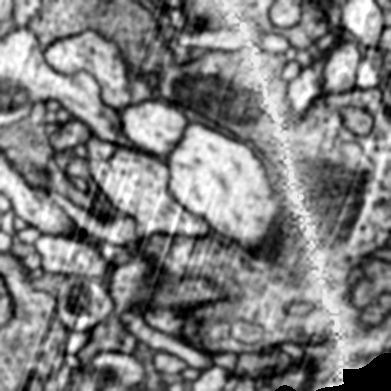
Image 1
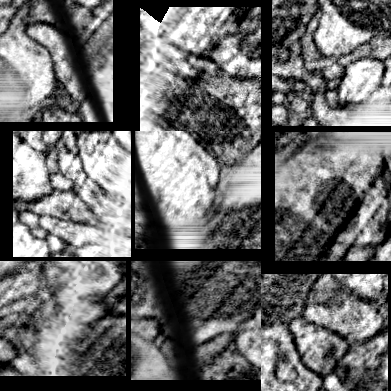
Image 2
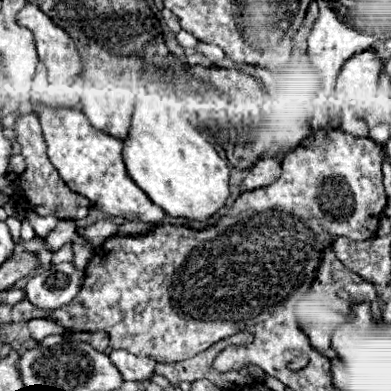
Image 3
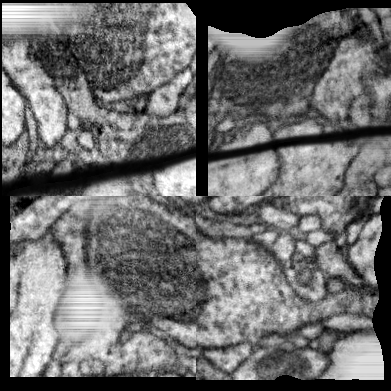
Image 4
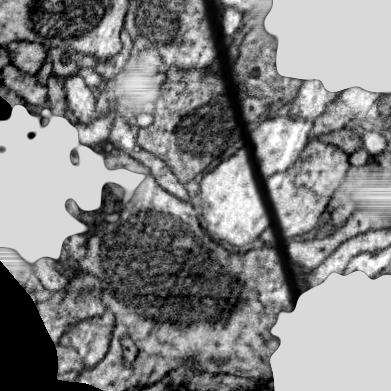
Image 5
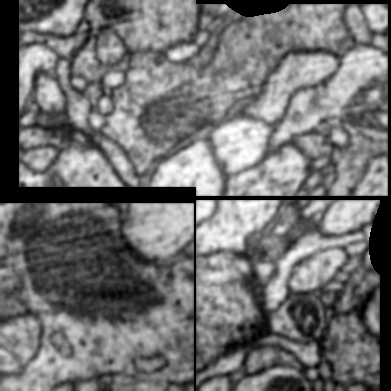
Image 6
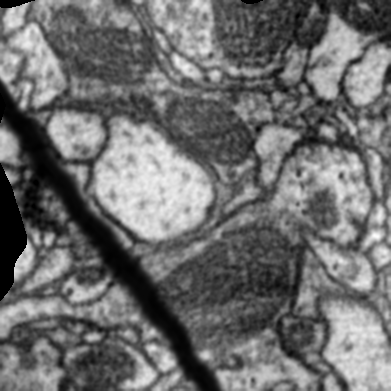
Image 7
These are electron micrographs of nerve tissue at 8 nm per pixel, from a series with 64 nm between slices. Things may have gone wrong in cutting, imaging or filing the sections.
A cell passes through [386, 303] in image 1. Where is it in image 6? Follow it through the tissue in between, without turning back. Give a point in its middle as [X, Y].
[1, 359]

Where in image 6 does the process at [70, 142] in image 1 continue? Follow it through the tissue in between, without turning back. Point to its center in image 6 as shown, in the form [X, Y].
[315, 145]

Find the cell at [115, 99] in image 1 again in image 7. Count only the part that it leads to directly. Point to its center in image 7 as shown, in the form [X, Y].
[42, 63]

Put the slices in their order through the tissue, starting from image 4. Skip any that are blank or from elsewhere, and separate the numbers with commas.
4, 7, 3, 2, 5, 6, 1

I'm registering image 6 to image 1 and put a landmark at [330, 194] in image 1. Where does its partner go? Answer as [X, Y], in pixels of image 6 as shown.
[52, 249]

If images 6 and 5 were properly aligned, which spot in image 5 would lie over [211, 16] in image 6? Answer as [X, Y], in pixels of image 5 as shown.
[234, 24]

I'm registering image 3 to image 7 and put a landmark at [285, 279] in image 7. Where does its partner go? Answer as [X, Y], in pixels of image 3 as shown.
[294, 263]

